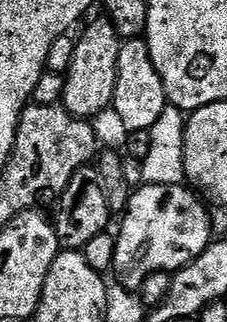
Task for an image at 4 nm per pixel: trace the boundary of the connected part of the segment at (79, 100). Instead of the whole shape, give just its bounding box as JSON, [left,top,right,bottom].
[62,18,121,118]

